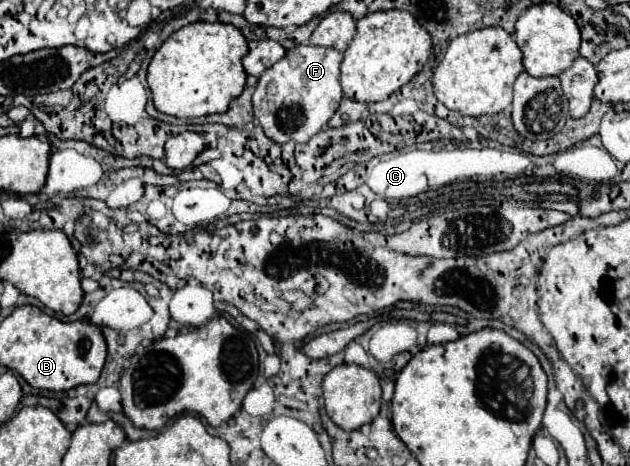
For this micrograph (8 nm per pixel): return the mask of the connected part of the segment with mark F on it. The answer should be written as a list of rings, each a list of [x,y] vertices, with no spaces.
[[[302,42],[286,52],[286,56],[270,66],[258,80],[252,96],[254,118],[274,142],[308,142],[338,110],[344,96],[340,88],[342,54],[336,48],[312,46]]]

